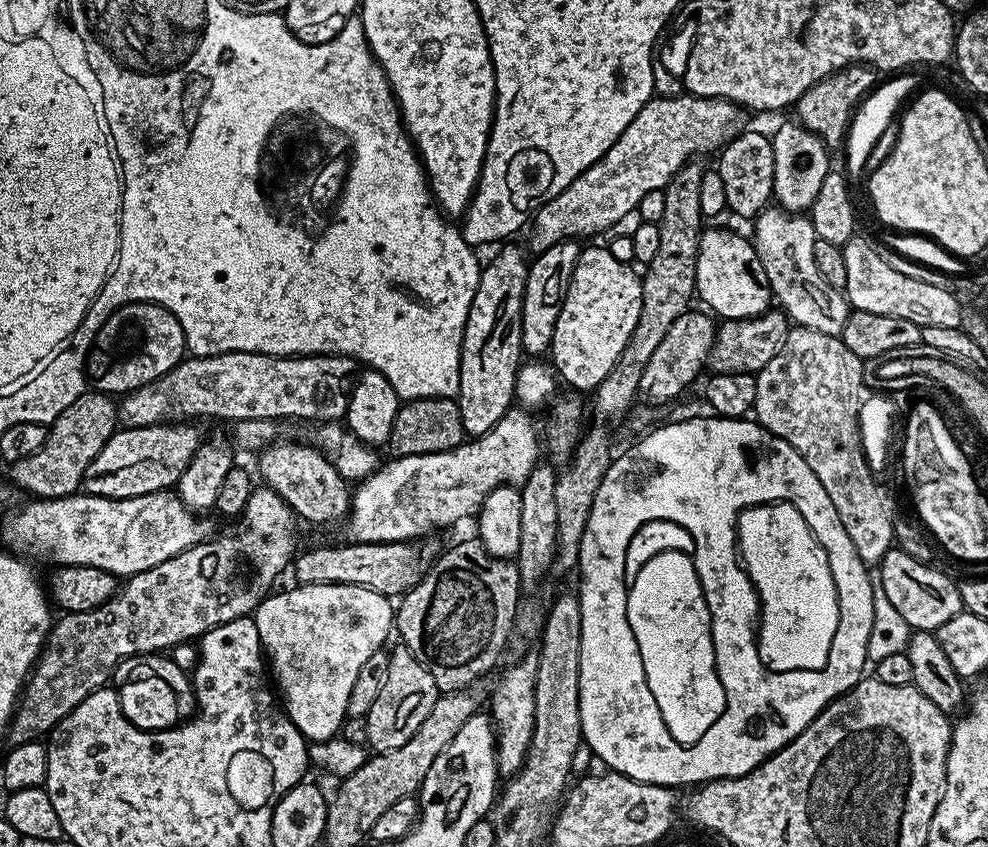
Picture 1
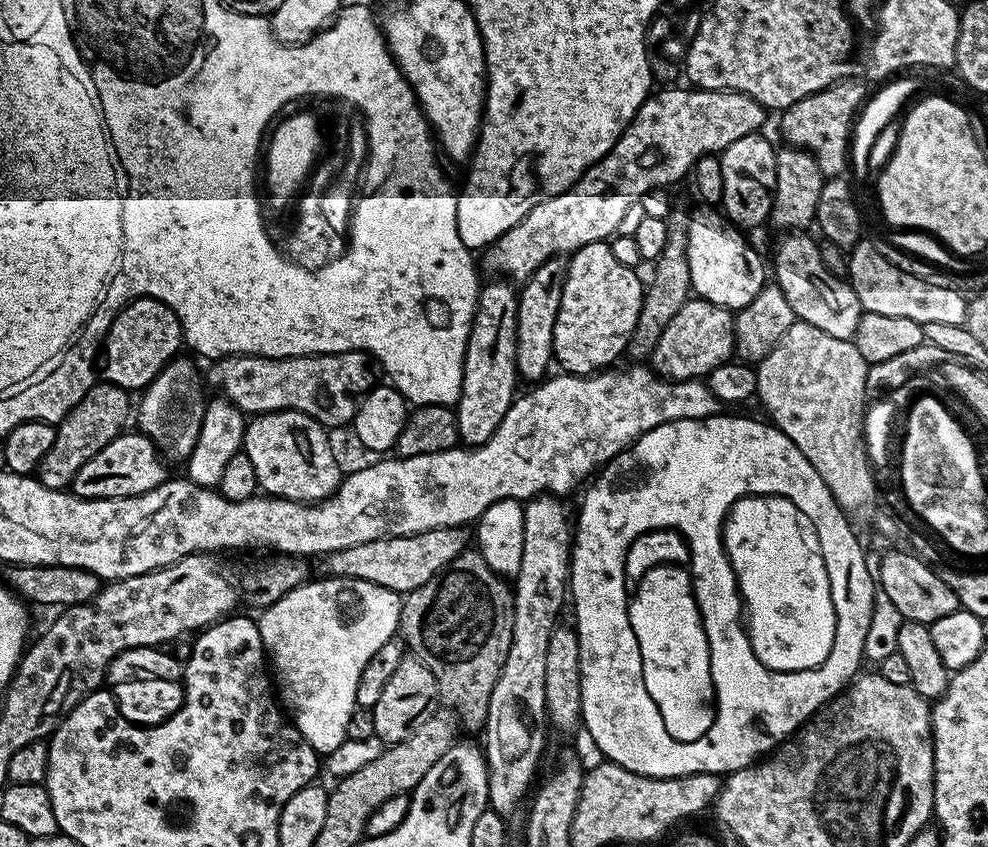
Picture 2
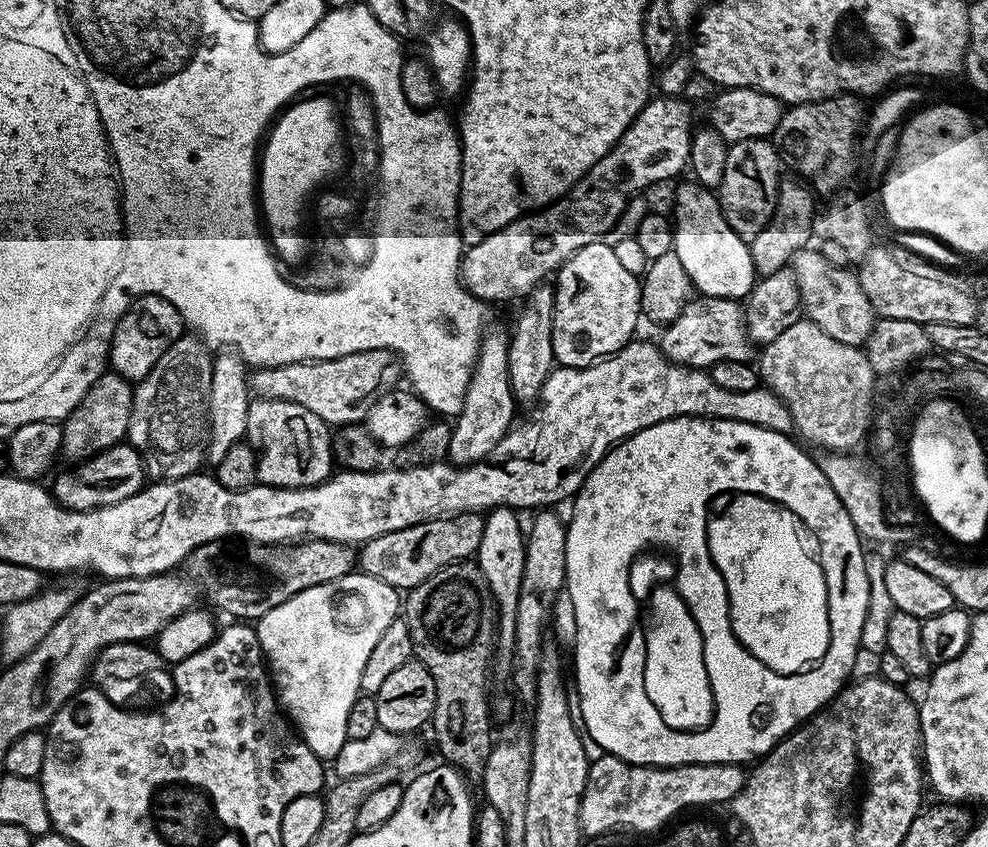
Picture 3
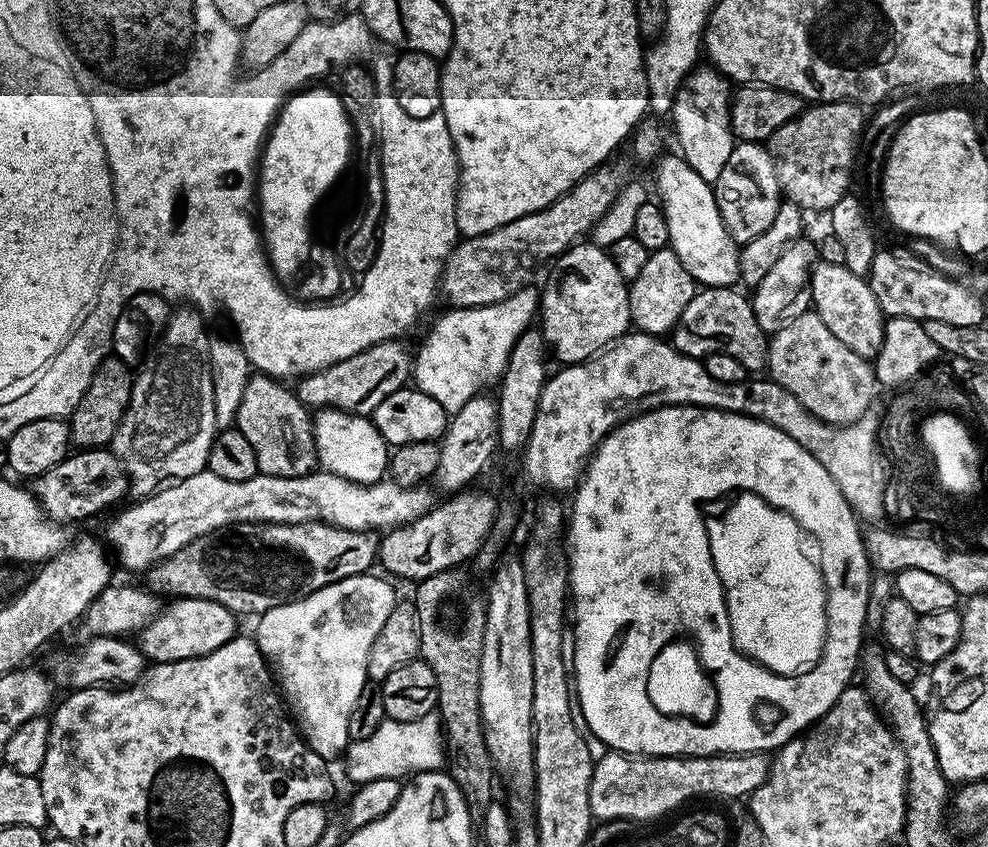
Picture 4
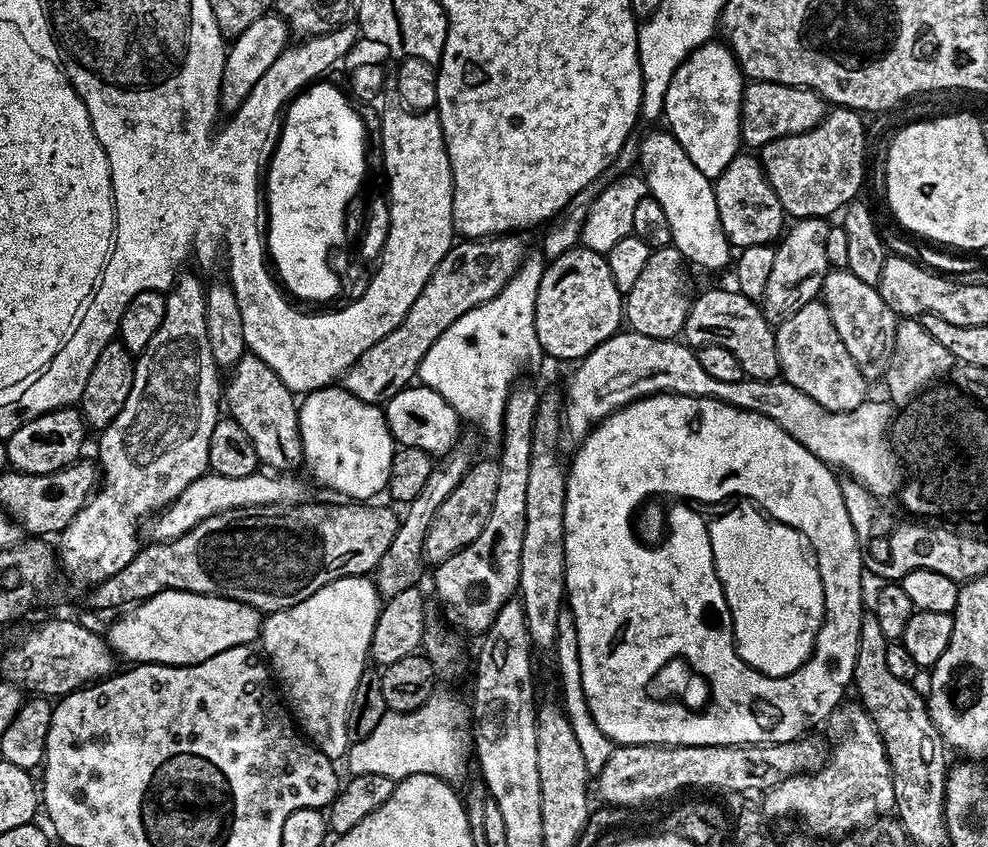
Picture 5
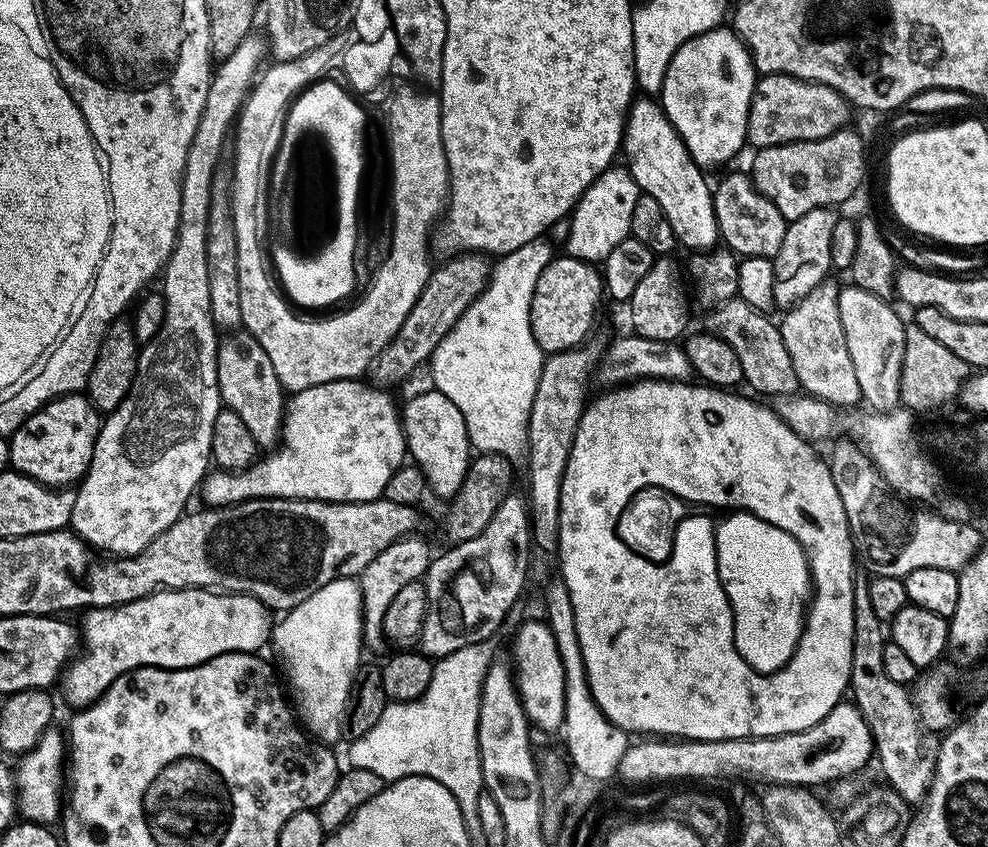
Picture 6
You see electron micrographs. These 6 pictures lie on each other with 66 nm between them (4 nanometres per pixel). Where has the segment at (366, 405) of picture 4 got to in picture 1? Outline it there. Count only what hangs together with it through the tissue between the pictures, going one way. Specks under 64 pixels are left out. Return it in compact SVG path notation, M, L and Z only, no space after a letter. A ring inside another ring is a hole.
M227 352L213 356L192 356L181 360L152 384L127 393L119 401L118 420L126 428L196 418L192 416L217 416L229 422L340 422L348 415L346 394L351 393L353 377L357 372L357 361L351 356L335 354L271 356L257 352Z

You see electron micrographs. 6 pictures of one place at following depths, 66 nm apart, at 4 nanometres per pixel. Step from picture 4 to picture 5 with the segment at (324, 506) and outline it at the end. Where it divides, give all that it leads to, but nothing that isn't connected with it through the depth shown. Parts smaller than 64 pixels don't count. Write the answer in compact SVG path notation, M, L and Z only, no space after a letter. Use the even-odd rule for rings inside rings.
M257 470L246 478L222 478L205 474L199 476L178 498L173 500L167 508L160 509L151 517L153 541L173 540L186 530L198 526L206 518L219 512L234 510L235 508L264 508L267 504L302 504L305 503L304 484L300 480L291 480L288 474L268 474L263 476L263 471Z

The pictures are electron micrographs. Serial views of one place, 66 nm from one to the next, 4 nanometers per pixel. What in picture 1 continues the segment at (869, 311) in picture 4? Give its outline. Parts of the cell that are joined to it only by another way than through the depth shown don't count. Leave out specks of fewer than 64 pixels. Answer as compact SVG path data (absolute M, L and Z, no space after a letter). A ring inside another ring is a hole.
M769 206L755 217L754 224L756 253L762 262L762 270L766 270L775 303L793 325L840 336L848 321L850 305L841 289L830 286L830 282L818 274L818 266L814 264L816 231L811 219L804 214L786 212L779 206Z

